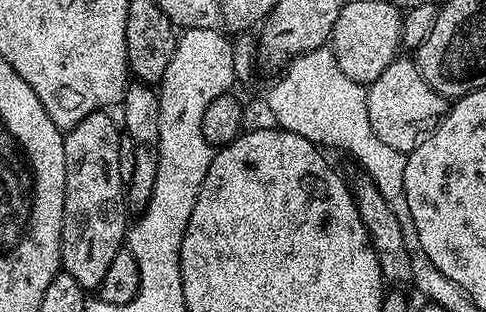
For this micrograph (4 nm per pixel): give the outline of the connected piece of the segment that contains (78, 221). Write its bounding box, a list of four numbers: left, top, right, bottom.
[61,110,127,289]

